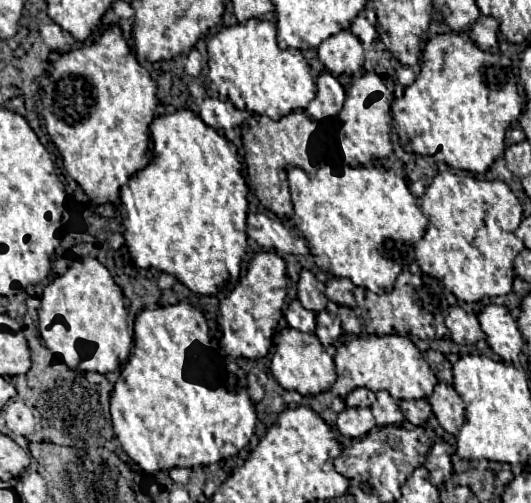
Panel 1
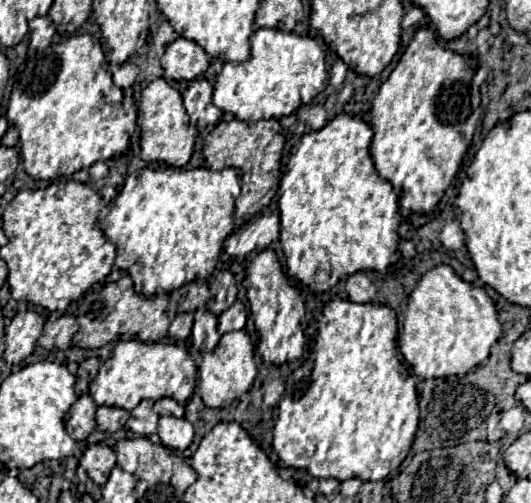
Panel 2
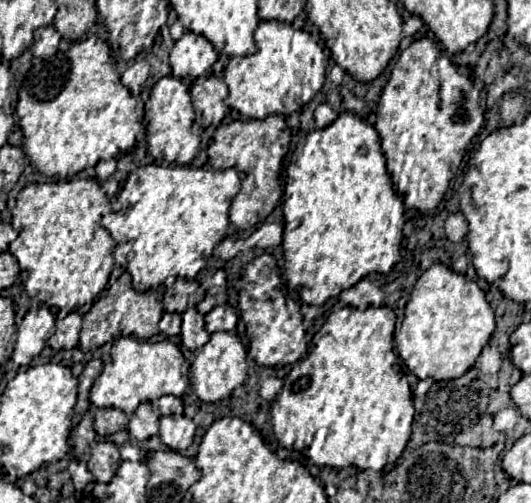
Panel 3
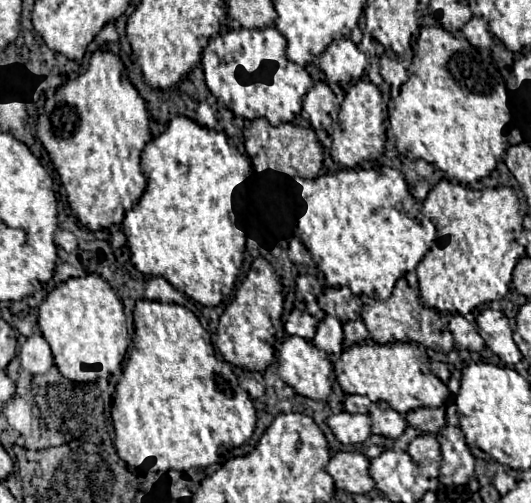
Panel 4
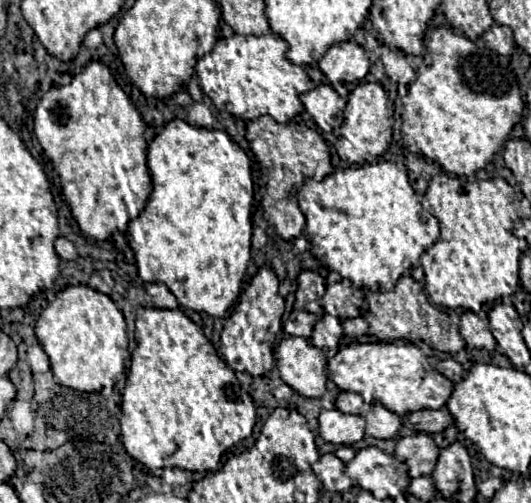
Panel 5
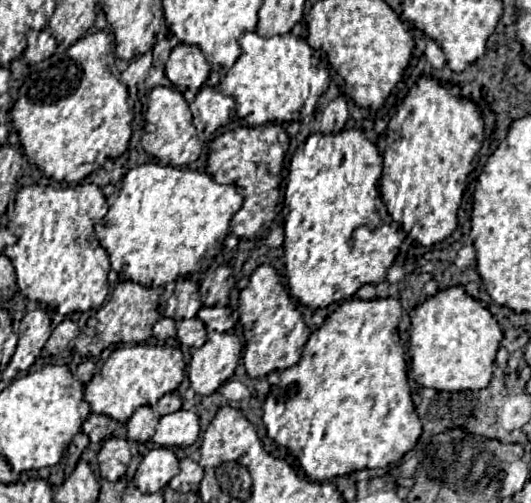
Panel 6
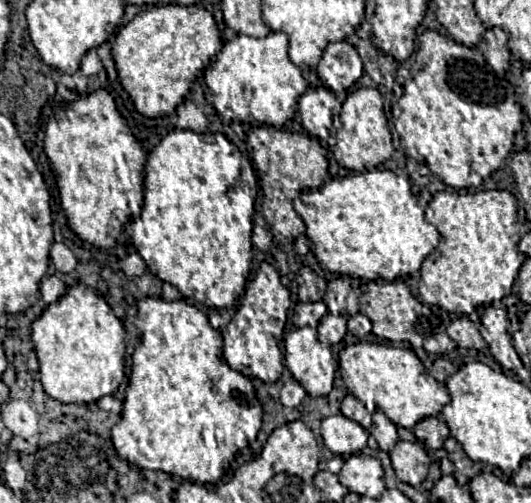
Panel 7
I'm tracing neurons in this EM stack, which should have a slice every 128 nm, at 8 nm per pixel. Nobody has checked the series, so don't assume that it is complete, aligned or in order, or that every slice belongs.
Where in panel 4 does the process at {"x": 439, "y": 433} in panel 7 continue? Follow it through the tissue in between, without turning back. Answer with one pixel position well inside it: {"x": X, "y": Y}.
{"x": 426, "y": 419}

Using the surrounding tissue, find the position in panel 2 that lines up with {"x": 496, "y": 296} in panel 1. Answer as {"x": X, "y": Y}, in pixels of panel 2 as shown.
{"x": 25, "y": 303}

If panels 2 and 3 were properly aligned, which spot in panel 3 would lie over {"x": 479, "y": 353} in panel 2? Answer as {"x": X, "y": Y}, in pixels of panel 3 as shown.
{"x": 471, "y": 347}

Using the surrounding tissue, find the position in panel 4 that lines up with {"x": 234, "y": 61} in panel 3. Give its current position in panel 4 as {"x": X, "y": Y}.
{"x": 300, "y": 66}

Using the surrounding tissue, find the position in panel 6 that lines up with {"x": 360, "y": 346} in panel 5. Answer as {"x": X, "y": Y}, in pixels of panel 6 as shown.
{"x": 161, "y": 346}

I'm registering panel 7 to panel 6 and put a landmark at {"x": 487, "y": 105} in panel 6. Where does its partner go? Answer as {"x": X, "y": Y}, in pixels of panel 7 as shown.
{"x": 38, "y": 103}

